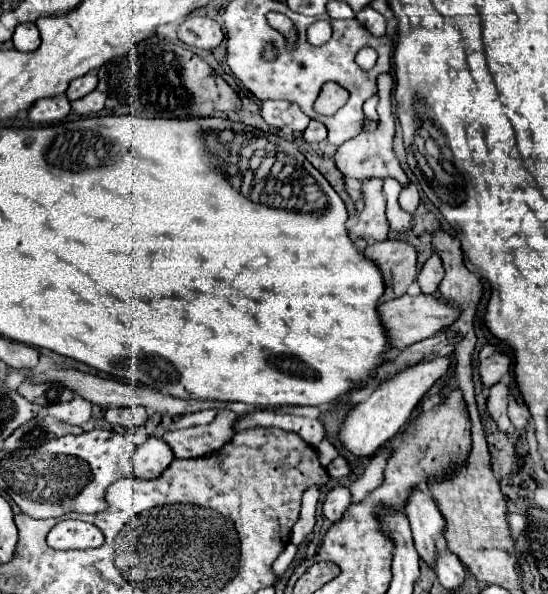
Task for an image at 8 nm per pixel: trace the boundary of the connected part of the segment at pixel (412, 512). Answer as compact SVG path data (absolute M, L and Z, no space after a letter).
M419 486L409 494L407 504L403 506L403 512L409 518L413 542L415 542L419 556L427 564L433 564L433 560L435 560L435 540L433 540L433 536L443 532L441 512L437 510L437 506L429 498L429 494Z

